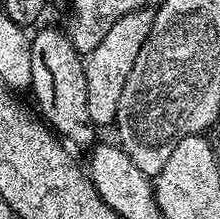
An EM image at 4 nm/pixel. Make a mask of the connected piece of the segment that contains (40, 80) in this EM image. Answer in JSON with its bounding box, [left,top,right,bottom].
[30,29,96,147]

